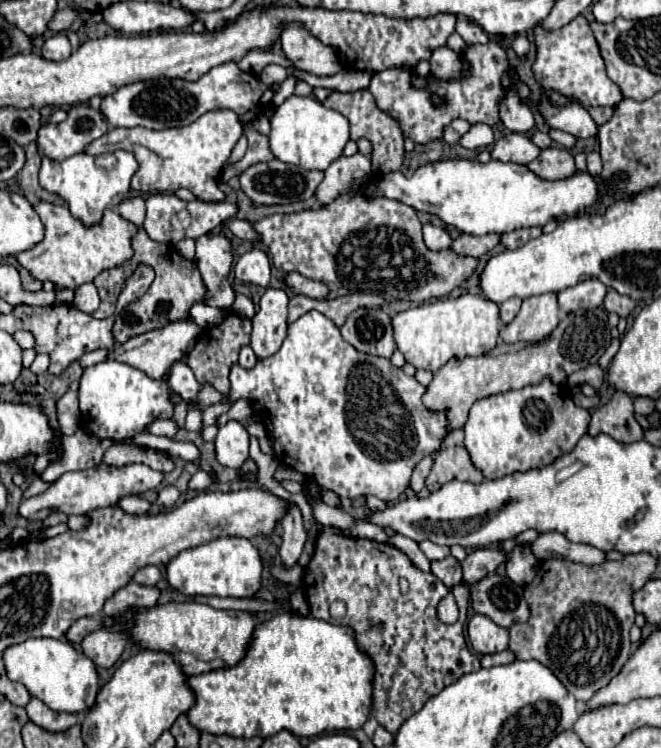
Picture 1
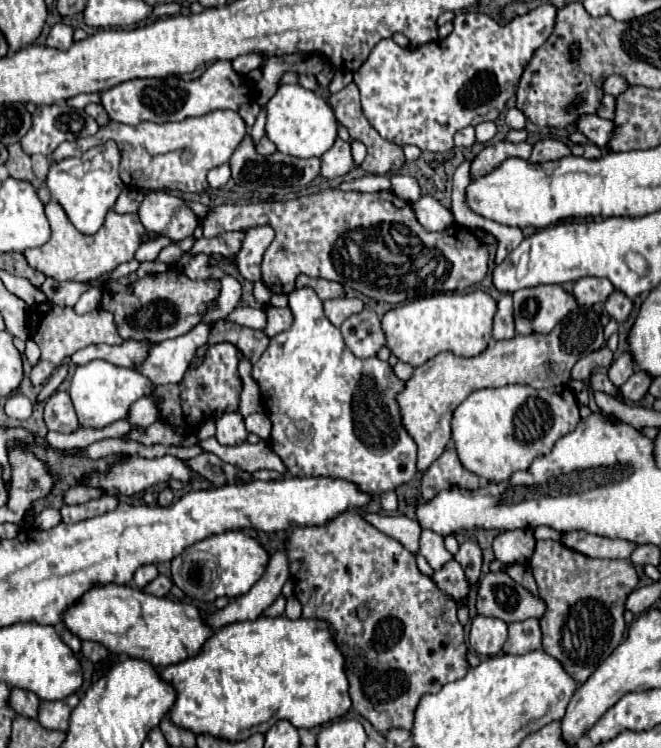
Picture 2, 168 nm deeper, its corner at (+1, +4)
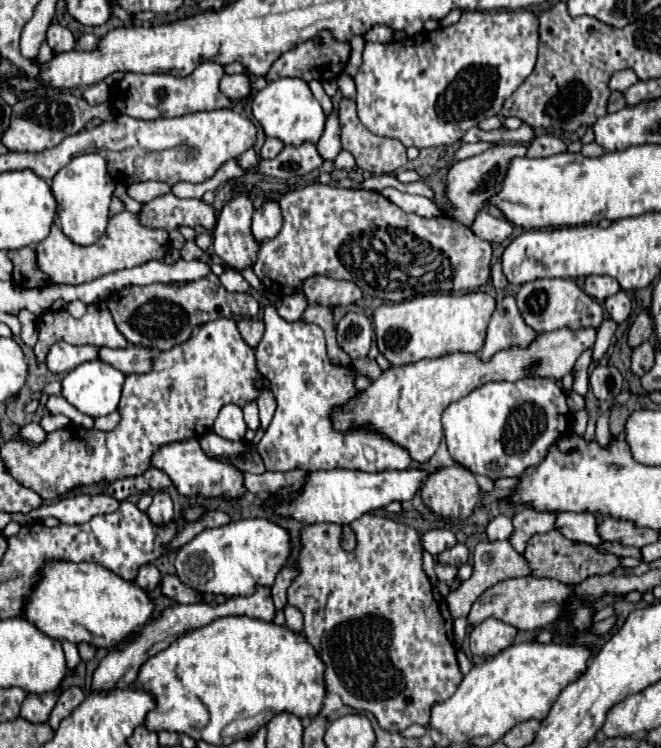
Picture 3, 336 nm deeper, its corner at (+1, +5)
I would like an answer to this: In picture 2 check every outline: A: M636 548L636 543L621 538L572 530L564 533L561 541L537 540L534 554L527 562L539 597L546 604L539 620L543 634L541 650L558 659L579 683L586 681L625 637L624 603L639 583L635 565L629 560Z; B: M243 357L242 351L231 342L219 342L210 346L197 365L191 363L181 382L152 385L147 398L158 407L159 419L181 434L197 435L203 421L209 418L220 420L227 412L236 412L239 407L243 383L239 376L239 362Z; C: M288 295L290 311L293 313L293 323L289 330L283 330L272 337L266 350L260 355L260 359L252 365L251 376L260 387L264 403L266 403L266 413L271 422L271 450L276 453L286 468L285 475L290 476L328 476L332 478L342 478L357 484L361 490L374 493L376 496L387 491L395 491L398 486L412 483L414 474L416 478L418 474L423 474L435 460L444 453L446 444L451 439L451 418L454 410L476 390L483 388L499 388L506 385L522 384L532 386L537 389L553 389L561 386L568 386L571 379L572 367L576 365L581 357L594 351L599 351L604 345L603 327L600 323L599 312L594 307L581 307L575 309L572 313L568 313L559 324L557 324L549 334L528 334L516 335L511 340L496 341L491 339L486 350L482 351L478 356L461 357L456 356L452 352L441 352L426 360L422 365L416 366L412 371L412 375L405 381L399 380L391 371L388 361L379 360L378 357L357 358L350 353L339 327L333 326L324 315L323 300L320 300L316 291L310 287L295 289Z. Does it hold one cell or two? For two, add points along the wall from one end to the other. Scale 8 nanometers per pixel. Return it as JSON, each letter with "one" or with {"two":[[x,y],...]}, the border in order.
{"A":{"two":[[560,541],[571,549],[591,557],[628,559]]},"B":"one","C":{"two":[[403,381],[395,402],[401,426],[415,443],[418,473]]}}

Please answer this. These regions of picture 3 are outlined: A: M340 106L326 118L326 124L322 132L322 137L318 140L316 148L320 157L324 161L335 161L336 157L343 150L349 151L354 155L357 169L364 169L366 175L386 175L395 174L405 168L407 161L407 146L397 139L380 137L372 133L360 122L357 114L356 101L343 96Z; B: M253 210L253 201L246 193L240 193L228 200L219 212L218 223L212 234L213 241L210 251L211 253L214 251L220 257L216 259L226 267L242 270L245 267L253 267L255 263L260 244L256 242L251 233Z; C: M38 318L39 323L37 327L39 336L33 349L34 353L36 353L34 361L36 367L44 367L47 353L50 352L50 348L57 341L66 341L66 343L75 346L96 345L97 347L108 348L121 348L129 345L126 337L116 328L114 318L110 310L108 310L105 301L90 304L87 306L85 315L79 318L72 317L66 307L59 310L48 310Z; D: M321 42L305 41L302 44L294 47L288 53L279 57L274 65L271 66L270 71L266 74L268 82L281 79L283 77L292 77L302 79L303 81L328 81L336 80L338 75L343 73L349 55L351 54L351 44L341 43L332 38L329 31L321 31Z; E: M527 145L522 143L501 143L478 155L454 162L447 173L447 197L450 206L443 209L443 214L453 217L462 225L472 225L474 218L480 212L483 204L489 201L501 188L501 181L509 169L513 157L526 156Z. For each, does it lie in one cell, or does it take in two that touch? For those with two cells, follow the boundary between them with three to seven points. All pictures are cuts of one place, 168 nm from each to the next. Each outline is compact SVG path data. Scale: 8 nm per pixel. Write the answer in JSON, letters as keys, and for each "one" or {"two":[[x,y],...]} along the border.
{"A":{"two":[[336,111],[340,127],[341,147],[343,149]]},"B":"one","C":"one","D":"one","E":"one"}

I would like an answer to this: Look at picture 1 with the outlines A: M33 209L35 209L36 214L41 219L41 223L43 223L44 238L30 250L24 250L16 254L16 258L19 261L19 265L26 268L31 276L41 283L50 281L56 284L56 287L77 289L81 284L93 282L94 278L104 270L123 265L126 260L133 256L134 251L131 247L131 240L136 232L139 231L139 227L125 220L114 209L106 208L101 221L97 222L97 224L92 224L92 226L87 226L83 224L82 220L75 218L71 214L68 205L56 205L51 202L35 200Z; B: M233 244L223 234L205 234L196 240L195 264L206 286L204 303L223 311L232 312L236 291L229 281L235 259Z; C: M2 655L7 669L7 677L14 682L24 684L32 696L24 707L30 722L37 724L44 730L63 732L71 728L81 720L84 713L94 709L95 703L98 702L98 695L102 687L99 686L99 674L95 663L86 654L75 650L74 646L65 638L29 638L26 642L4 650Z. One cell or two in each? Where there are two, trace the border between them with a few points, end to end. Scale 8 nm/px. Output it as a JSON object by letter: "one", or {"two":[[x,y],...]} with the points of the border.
{"A":"one","B":"one","C":{"two":[[32,697],[37,697],[55,711],[67,711],[81,716]]}}

